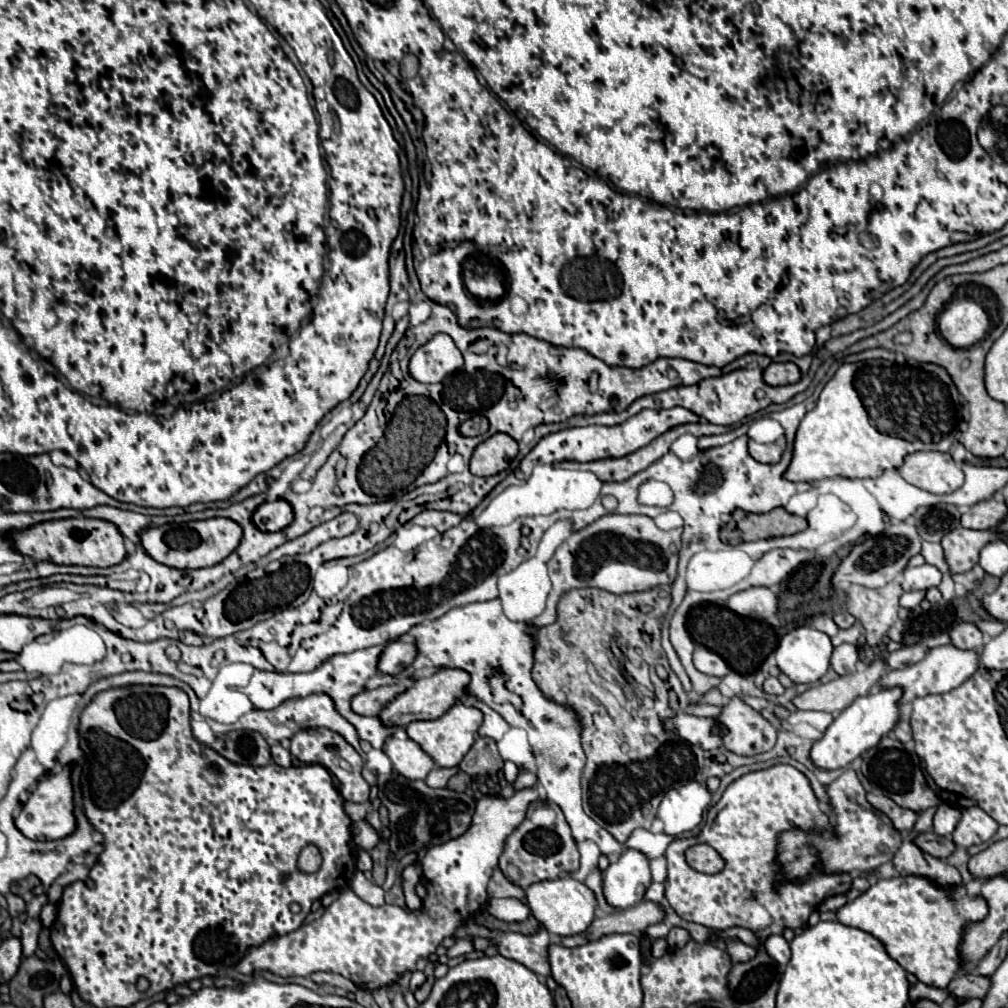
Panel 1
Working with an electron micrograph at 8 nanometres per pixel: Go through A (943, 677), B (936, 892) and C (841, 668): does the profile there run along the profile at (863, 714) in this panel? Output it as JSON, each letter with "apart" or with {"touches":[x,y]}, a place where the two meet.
{"A":{"touches":[894,687]},"B":"apart","C":"apart"}

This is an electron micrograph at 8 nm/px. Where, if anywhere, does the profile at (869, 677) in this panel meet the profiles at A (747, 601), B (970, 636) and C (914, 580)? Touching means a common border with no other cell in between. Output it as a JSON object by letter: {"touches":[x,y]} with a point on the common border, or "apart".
{"A":"apart","B":"apart","C":"apart"}

